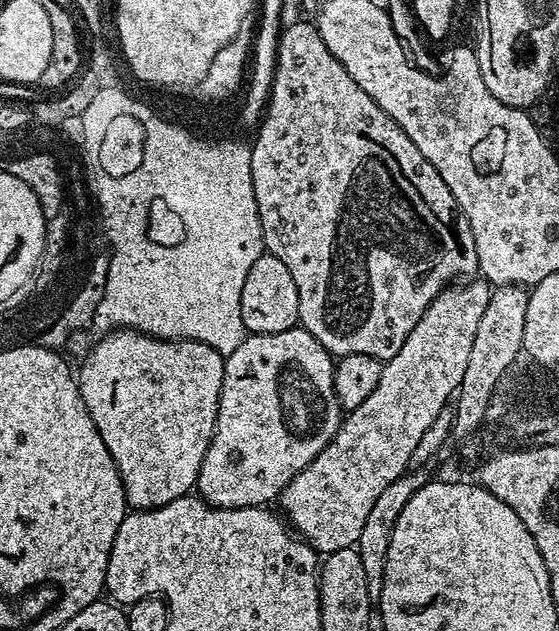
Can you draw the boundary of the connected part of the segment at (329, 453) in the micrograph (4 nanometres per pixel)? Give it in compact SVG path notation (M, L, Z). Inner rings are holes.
M471 278L466 282L456 282L437 294L425 314L421 314L421 322L417 322L417 326L409 330L409 338L401 342L401 350L385 361L373 394L369 394L361 406L350 409L344 415L343 423L329 446L325 446L325 450L321 450L321 454L317 454L317 458L313 458L313 462L309 462L309 466L305 466L305 470L289 482L289 486L285 486L277 501L278 507L288 525L316 552L326 554L355 548L365 521L372 512L373 502L398 476L408 471L417 442L421 442L425 430L433 426L435 419L444 415L443 407L446 404L448 407L449 401L458 393L461 378L465 378L465 365L473 351L473 337L485 315L485 306L489 306L491 290L492 285L486 280Z

